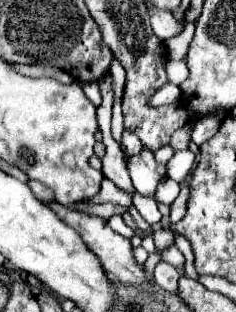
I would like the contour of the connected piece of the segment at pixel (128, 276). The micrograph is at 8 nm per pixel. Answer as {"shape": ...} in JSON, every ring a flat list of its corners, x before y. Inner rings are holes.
{"shape":[[48,202,48,206,58,214,58,218,60,218,62,222,66,222,72,230,76,230,76,232,80,234,80,238,82,238,82,240,86,242,86,246,98,256,102,268,104,268,108,274,112,274,112,276,114,276,116,280,120,280,120,282,144,284,146,290,150,290,150,284,146,282,146,278,144,278,144,274,142,274,142,266,138,266,138,264,134,262,134,258,132,258,132,246,130,246,130,240,128,240,128,238,124,238,124,236,120,236,118,232,114,232,114,230,106,224,106,220,102,220,102,218,88,216,88,214,84,214,84,212,76,212,74,208,64,208,64,206,56,204,56,202]]}

